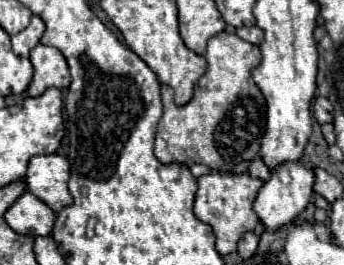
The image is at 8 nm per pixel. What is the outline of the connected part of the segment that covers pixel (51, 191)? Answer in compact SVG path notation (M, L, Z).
M56 153L32 157L28 163L28 173L24 177L28 191L34 193L56 213L72 205L68 179L70 179L68 159Z

